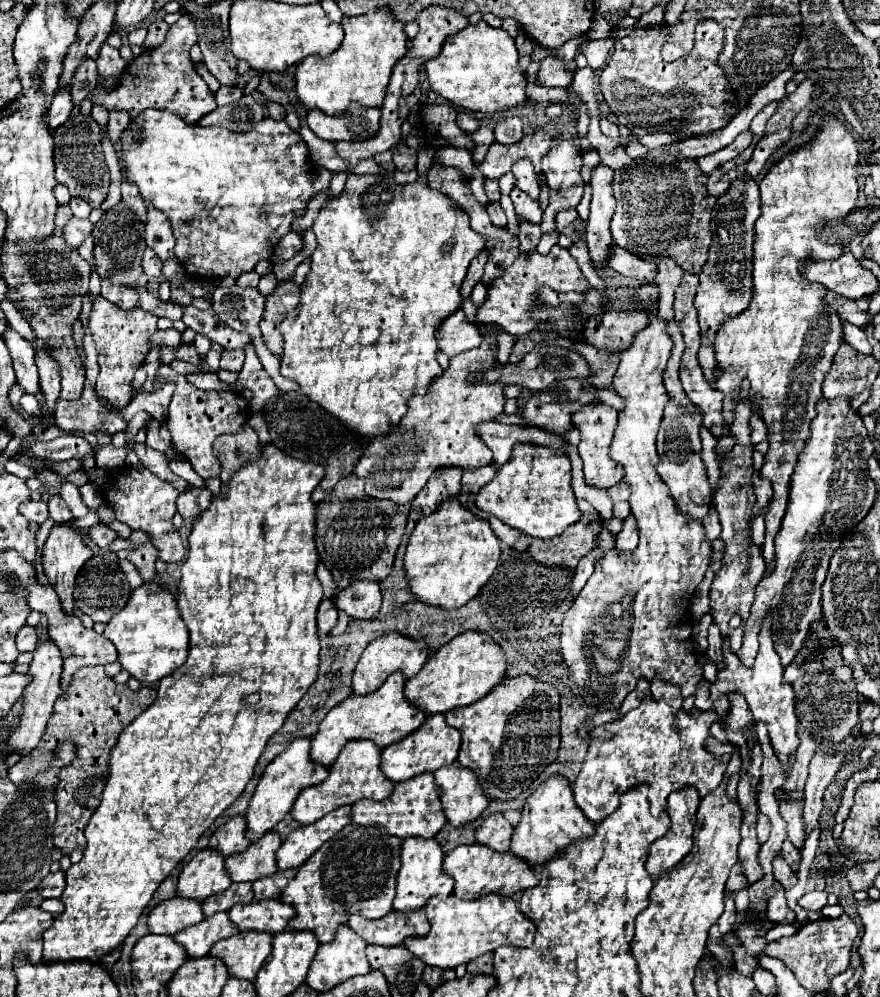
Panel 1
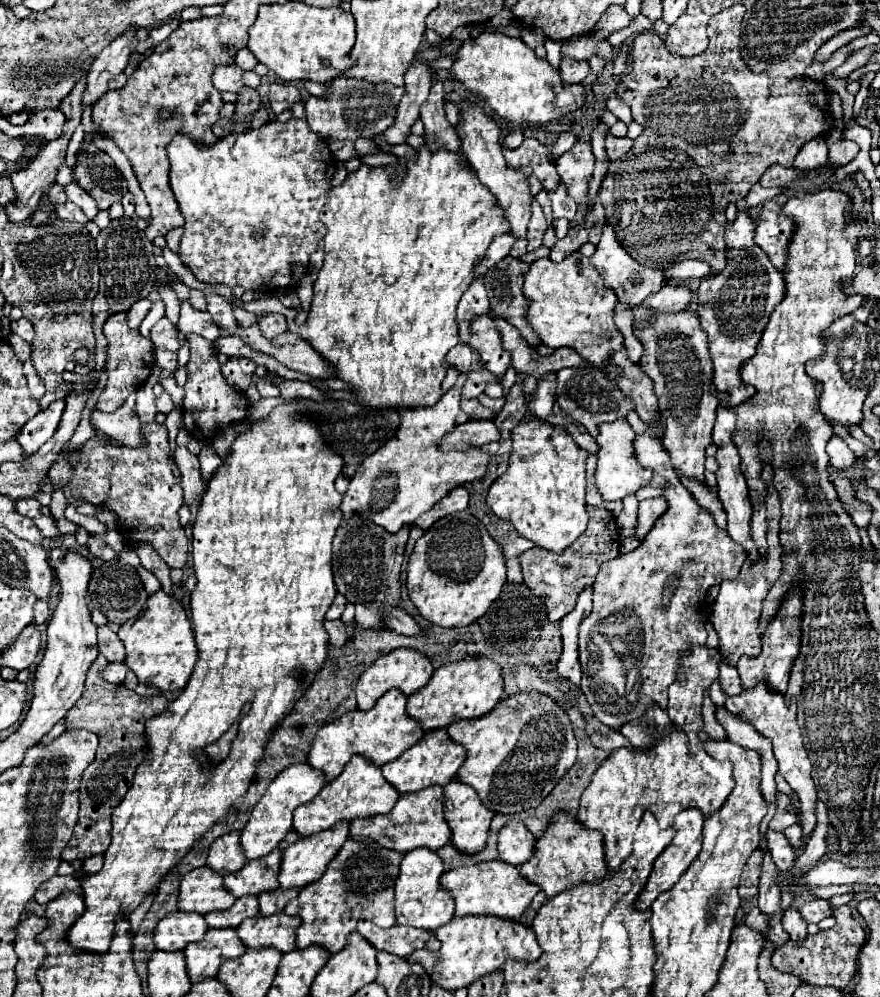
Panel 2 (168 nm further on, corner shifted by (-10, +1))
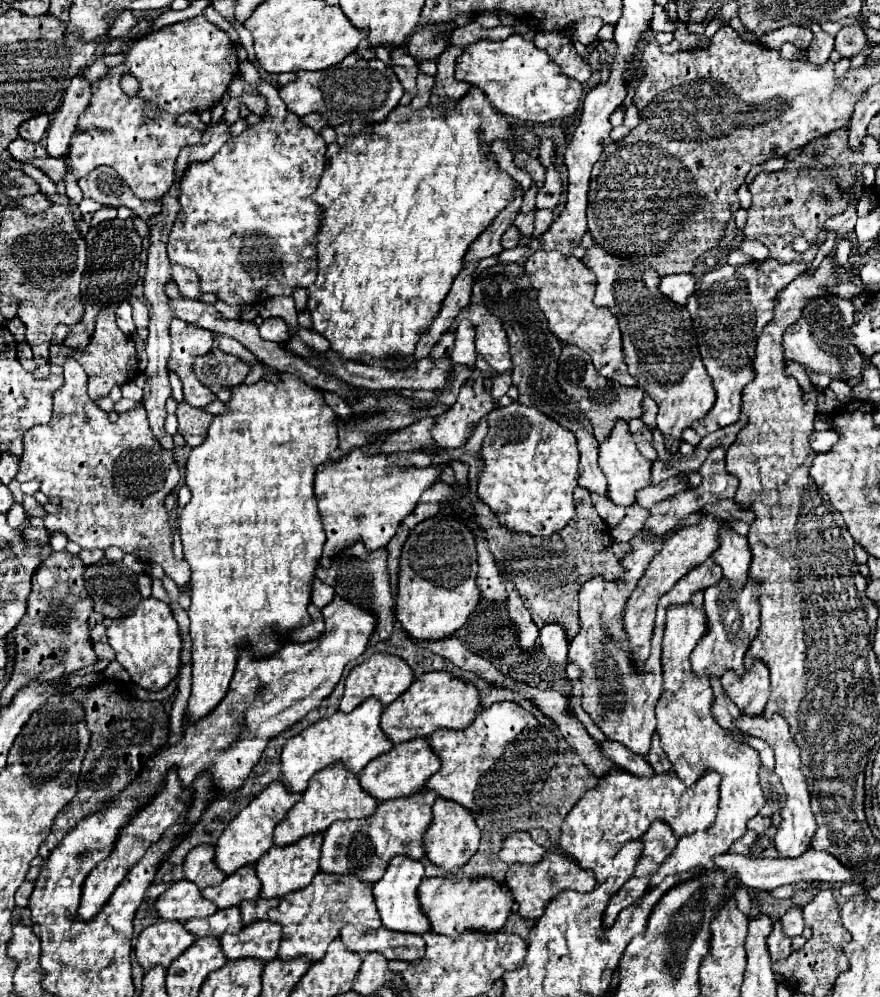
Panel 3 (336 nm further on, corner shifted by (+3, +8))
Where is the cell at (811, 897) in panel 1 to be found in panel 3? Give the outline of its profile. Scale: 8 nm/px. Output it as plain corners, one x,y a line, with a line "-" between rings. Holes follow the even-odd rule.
790,908
784,916
782,916
782,930
788,938
796,938
802,934
804,930
804,918
802,912
798,908

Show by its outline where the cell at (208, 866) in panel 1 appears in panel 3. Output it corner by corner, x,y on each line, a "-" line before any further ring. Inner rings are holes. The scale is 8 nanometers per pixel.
188,880
174,882
170,890
156,900
156,912
160,918
182,924
190,918
208,918
216,910
216,904
208,904
208,900
200,896
200,888

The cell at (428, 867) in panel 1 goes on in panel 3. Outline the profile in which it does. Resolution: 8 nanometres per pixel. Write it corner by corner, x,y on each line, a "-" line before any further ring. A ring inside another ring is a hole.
396,856
392,864
388,864
388,872
382,880
372,886
372,894
376,900
376,908
382,920
382,926
394,932
410,932
410,934
424,934
428,932
428,920
420,912
420,904
416,900
416,890
424,878
424,864
416,860
408,860
408,856

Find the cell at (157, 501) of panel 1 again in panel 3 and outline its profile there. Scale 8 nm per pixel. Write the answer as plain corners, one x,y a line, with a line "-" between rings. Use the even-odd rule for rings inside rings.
68,356
64,384
54,392
54,416
48,424
26,432
26,452
16,478
40,478
40,490
60,498
58,512
42,516
48,530
66,534
82,548
118,546
142,562
158,562
166,576
178,586
186,586
190,566
186,560
174,560
174,532
164,508
164,498
180,482
174,454
160,446
142,406
122,412
116,422
110,422
104,416
108,412
98,410
86,396
86,382
84,368

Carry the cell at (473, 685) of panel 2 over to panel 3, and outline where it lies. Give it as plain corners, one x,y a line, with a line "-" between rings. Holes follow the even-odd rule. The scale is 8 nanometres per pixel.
428,672
428,676
416,678
398,700
384,708
380,728
392,744
402,744
414,738
430,738
440,728
464,730
474,722
478,708
478,690
470,682
460,682
448,672

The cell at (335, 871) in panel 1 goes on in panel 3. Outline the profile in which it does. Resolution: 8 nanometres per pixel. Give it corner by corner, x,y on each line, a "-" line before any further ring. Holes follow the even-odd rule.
318,872
308,888
284,896
278,908
268,912
268,920
282,926
282,944
278,958
292,960
298,956
308,956
310,962
324,958
328,944
338,938
340,930
346,924
354,924
360,932
378,930
382,926
370,886
362,884
354,876
332,876
324,872

